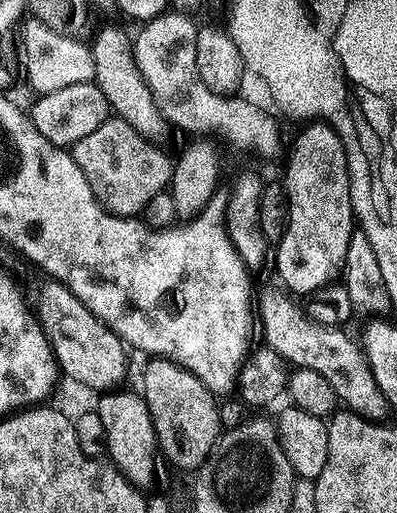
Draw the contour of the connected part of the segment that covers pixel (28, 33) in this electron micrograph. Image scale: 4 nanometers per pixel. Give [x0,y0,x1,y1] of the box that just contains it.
[17,16,95,95]

